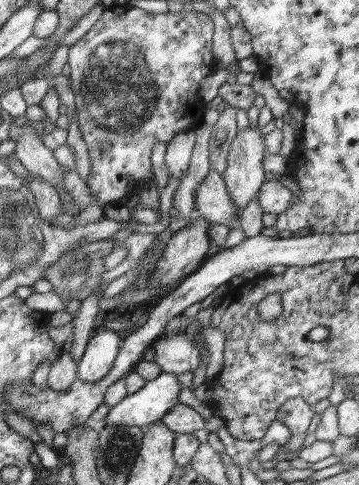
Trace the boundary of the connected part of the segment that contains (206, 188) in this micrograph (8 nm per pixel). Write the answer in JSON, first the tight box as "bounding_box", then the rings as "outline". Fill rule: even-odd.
{"bounding_box":[195,169,238,226],"outline":[[[210,169],[208,177],[197,187],[196,201],[195,201],[195,215],[205,217],[213,224],[221,224],[225,226],[232,226],[238,220],[238,207],[234,205],[234,199],[228,190],[227,184],[222,175]]]}

